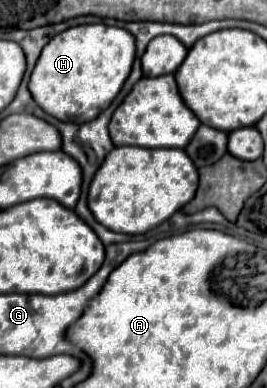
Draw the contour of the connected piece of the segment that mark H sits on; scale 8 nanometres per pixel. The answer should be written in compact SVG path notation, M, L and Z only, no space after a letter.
M105 24L73 26L43 48L29 80L29 92L53 118L83 124L109 108L127 80L133 60L135 38L131 32Z

